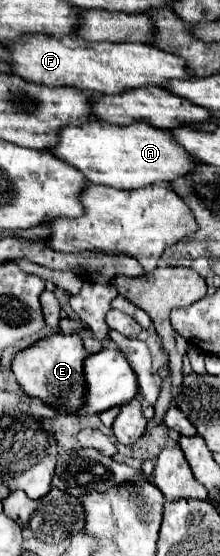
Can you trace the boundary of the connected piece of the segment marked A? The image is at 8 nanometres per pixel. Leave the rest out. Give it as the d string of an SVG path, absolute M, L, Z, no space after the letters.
M88 121L84 125L66 125L58 131L58 143L48 149L54 157L60 161L76 167L88 183L96 185L108 185L118 189L140 189L152 183L170 183L178 179L180 175L186 175L194 165L194 157L190 157L178 143L172 141L170 133L146 123L134 123L134 125L110 125L106 121Z

